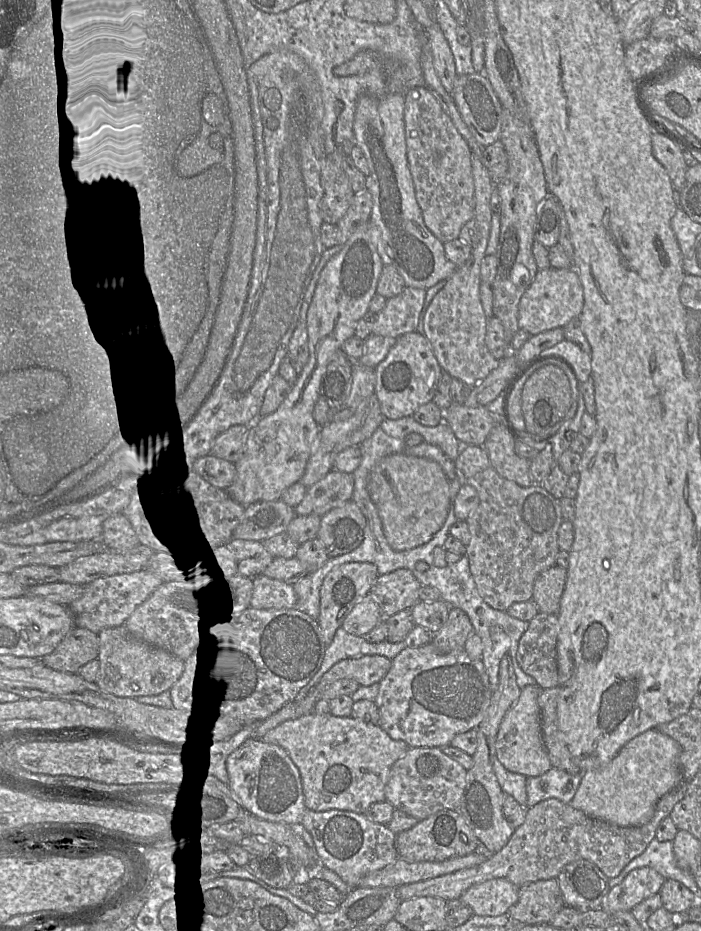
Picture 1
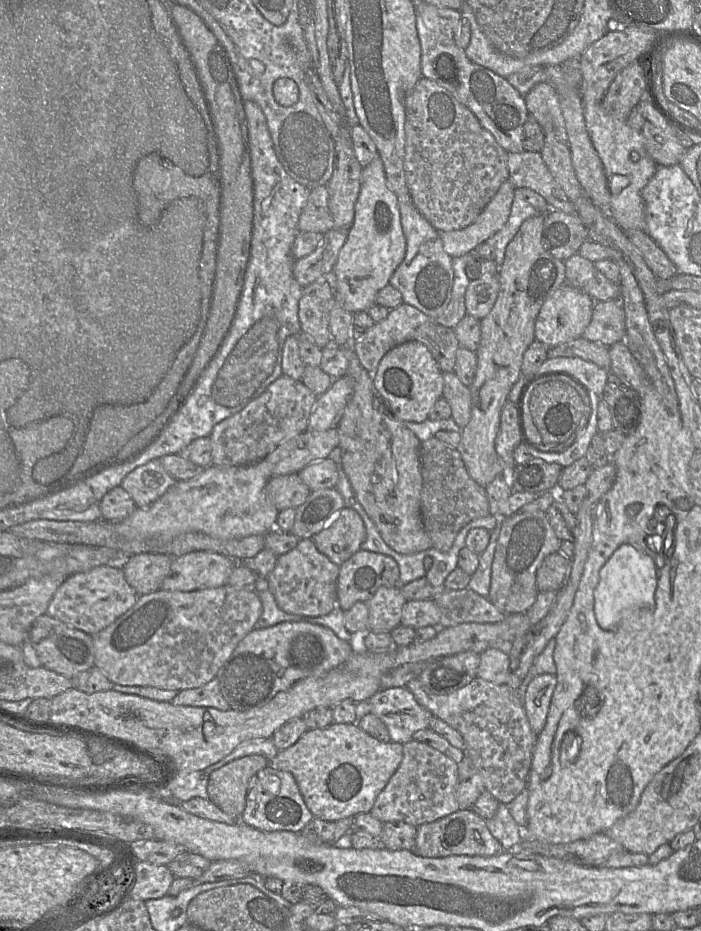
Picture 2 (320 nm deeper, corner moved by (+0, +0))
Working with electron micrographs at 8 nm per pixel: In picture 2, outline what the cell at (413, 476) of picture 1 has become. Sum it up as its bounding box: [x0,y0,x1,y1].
[337,348,432,555]

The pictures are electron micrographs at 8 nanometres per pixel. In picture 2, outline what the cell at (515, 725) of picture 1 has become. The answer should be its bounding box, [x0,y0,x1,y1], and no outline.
[524,674,557,735]

